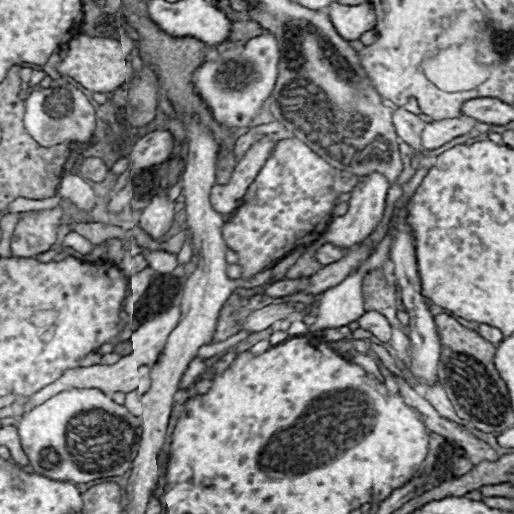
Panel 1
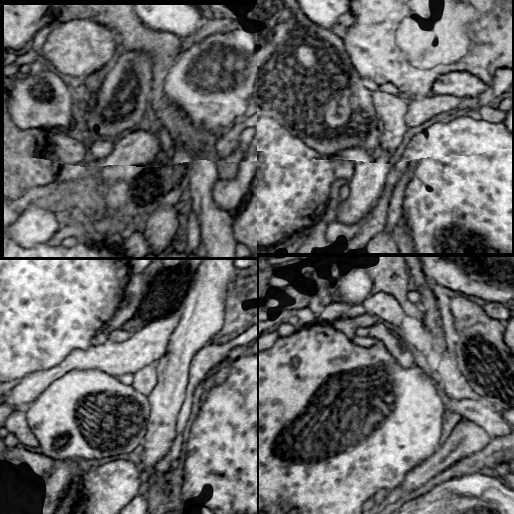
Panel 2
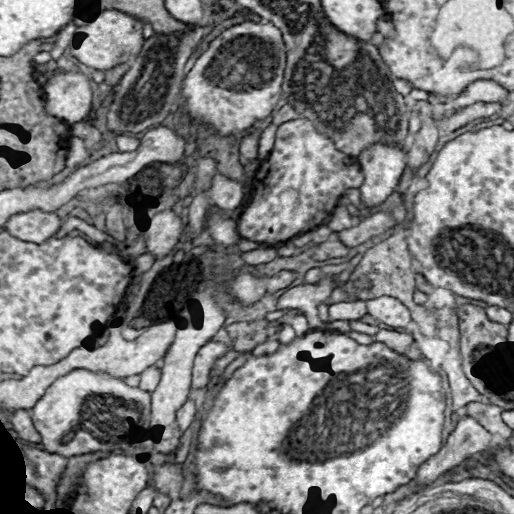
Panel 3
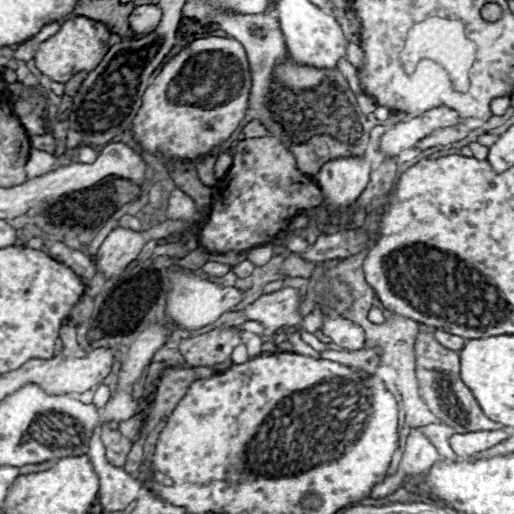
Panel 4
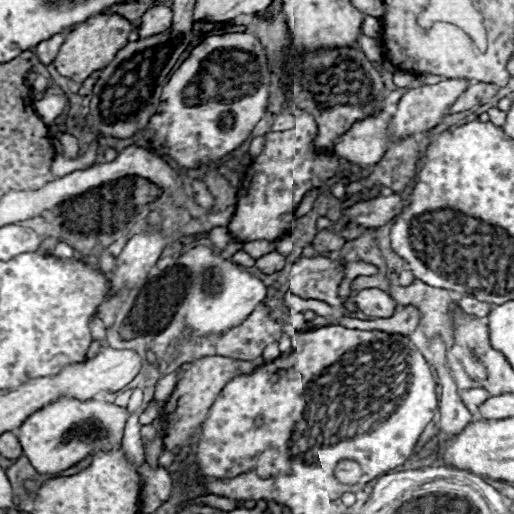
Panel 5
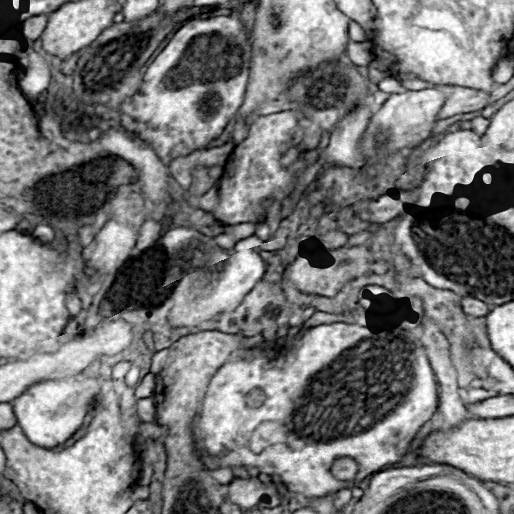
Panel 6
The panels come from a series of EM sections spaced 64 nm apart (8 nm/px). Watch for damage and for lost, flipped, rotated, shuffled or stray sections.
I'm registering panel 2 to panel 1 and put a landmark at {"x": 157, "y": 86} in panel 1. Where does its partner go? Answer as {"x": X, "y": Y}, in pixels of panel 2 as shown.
{"x": 139, "y": 84}

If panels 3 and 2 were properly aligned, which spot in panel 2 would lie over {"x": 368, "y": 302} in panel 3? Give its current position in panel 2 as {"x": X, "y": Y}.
{"x": 364, "y": 300}

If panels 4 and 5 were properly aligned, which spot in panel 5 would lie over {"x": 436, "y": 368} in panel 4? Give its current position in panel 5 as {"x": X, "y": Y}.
{"x": 467, "y": 333}

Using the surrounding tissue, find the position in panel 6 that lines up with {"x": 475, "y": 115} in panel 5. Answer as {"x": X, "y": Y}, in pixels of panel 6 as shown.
{"x": 460, "y": 122}

